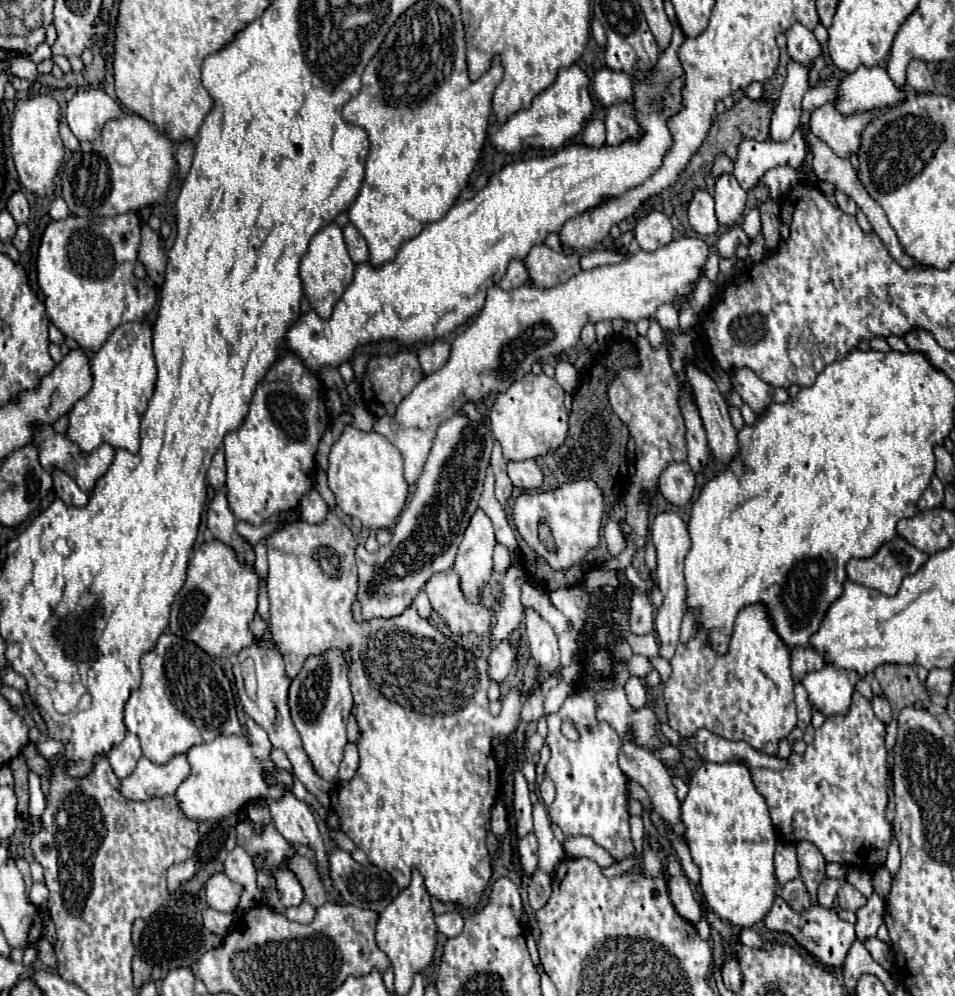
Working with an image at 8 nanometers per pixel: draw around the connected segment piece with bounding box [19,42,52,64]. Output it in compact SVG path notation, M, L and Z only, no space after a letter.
M44 42L37 47L34 53L32 54L19 53L19 56L30 59L34 63L38 64L42 60L52 58L52 51L51 51L51 47Z

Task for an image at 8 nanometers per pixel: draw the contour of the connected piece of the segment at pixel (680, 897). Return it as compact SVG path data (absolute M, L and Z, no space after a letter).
M668 856L668 890L672 904L680 916L684 916L688 922L696 924L702 918L700 902L694 898L694 890L678 862L676 856Z

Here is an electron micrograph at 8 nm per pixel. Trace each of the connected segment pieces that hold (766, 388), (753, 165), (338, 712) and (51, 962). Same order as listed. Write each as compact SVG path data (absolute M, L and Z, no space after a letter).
M740 368L730 374L732 386L738 390L742 400L756 412L764 412L772 402L788 402L790 396L784 388L776 388L760 380L752 370Z
M796 130L786 142L756 142L742 138L738 148L738 160L734 162L734 178L744 190L750 190L758 180L776 166L800 166L804 160L804 132Z
M338 650L310 656L300 674L290 682L288 706L292 724L302 738L302 748L312 762L314 772L328 780L338 780L338 766L346 746L346 720L352 710L352 692L348 682L348 662Z
M48 940L40 942L40 960L48 966L48 968L56 968L56 956L54 956L54 948L50 946Z

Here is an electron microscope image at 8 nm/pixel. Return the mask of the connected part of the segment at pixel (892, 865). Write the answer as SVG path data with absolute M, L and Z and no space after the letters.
M892 830L892 844L888 846L886 868L890 870L892 876L896 876L896 868L900 868L900 848L898 848L898 840L896 840L896 832L894 830Z

